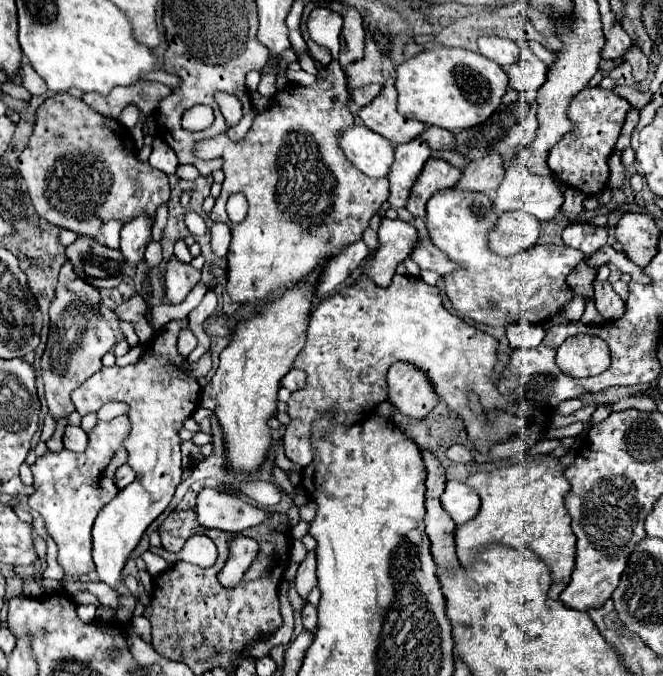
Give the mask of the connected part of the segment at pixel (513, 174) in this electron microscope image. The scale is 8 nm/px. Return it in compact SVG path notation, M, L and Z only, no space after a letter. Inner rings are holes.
M511 165L505 171L497 197L493 201L497 211L523 209L541 221L553 219L563 203L563 195L557 189L553 177L531 173L527 167Z

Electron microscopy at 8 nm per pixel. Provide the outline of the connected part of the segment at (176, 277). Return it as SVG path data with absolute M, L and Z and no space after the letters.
M171 259L167 263L167 299L169 303L177 305L177 303L183 303L185 297L189 295L189 291L199 283L201 279L201 271L195 271L191 265L185 265L177 259Z

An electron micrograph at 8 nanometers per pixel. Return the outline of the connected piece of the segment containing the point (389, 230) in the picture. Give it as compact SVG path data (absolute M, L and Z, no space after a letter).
M383 219L379 225L379 247L369 255L363 273L379 287L387 287L395 269L411 253L411 243L415 243L417 231L411 223L401 219Z

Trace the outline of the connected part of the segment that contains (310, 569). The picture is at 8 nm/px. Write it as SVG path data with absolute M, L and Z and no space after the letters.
M309 551L307 557L299 563L299 571L295 577L295 587L299 591L299 595L305 599L307 593L317 585L317 577L315 577L315 551Z

